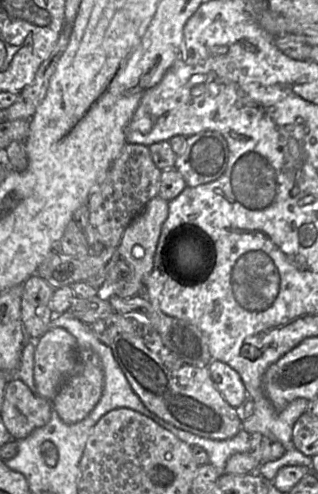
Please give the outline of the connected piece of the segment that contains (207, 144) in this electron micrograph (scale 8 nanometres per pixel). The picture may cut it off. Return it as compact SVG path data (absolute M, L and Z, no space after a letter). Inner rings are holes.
M206 130L187 137L184 152L177 155L174 168L187 186L198 186L218 179L226 170L229 148L225 138Z

